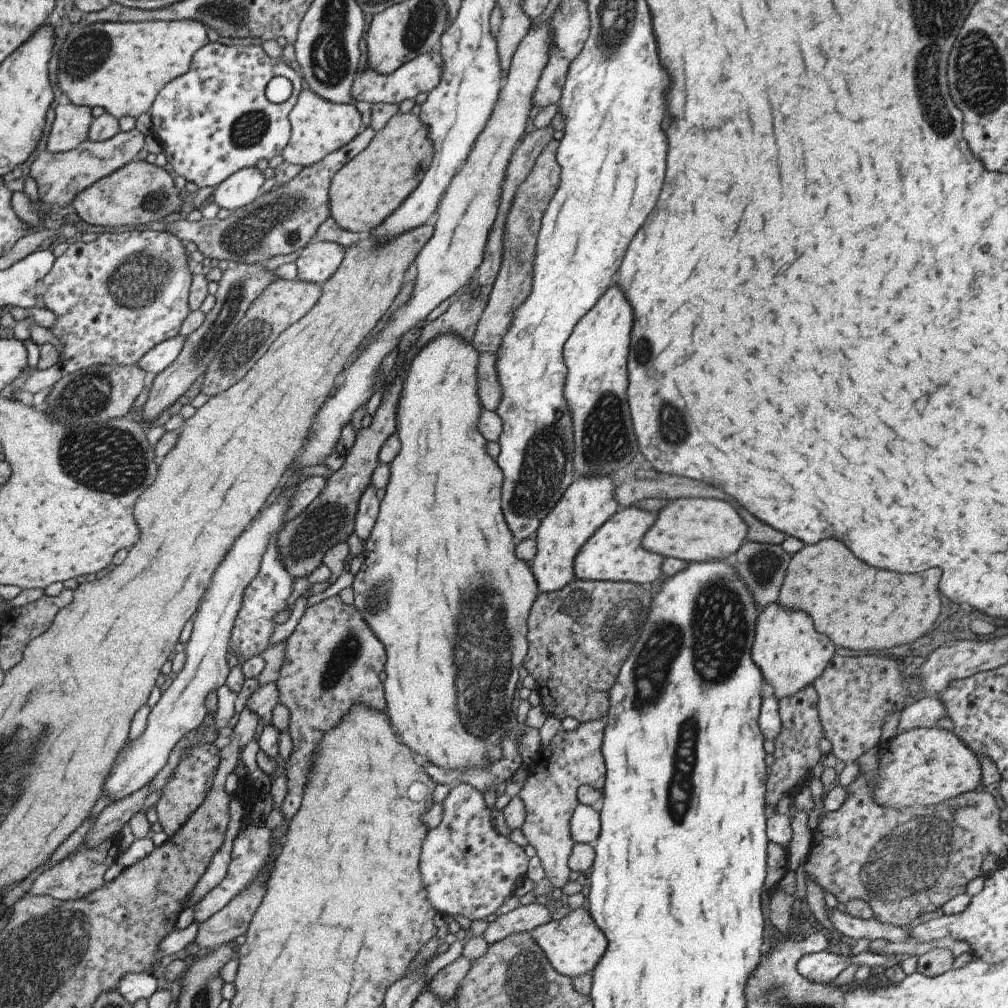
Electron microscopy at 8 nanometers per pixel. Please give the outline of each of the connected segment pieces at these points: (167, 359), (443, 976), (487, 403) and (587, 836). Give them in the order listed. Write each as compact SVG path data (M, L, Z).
M181 335L160 342L158 346L146 352L137 364L146 373L153 372L154 374L158 374L162 370L166 370L178 358L178 354L182 352L185 342L185 338Z
M461 955L452 964L449 964L434 975L428 984L428 990L434 996L442 998L445 1003L452 1000L452 998L456 998L456 990L458 987L460 988L464 978L468 975L470 966L472 966L471 961Z
M480 354L478 360L478 372L480 372L480 386L478 386L478 396L480 404L488 410L495 411L502 398L500 392L500 380L496 371L496 358L491 354Z
M578 804L572 814L569 829L574 843L594 846L601 830L599 813L590 806Z

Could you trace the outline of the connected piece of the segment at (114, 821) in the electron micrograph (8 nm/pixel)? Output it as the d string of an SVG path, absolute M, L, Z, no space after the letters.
M149 783L123 799L112 801L99 814L99 818L92 829L88 831L81 845L93 847L113 838L126 822L144 808L144 800L149 794Z

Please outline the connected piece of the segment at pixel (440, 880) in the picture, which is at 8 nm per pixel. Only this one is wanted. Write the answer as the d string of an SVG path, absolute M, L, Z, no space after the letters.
M470 784L452 787L442 805L440 824L427 832L422 844L420 870L427 898L443 916L485 920L514 894L527 875L529 857L525 848L512 842L494 826L483 794Z

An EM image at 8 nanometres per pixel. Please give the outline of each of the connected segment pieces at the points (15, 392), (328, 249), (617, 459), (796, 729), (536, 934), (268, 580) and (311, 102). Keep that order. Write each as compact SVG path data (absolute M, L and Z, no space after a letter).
M60 363L46 370L38 370L37 367L32 368L28 364L20 373L20 376L12 382L8 390L11 390L13 396L19 396L21 393L31 396L35 395L42 389L50 388L60 380L64 375Z
M313 239L299 253L300 257L295 261L298 272L297 279L322 286L336 273L340 264L342 264L344 247L336 244L336 242L319 242Z
M614 284L576 324L564 344L563 358L567 368L564 400L572 416L573 466L578 476L612 476L613 472L628 466L639 451L626 400L626 358L634 324L632 316L634 312L624 290Z
M813 684L800 688L800 692L794 696L778 700L778 706L781 730L774 740L774 764L769 768L766 780L765 806L768 811L775 810L782 797L794 796L804 787L804 782L810 778L812 770L822 758L819 744L820 739L824 738L824 728L818 713L818 694Z
M583 907L571 910L560 920L549 921L534 928L530 934L536 940L536 944L542 948L556 972L572 980L576 976L592 974L608 946L604 932L600 932L600 928L596 927L592 919L592 914Z
M276 532L276 536L272 536L272 540L270 540L270 544L268 544L268 548L266 548L266 552L264 552L264 556L262 556L258 576L246 589L246 592L244 592L242 608L240 608L240 612L238 612L233 628L233 639L231 640L231 644L236 649L236 658L238 658L238 661L248 661L252 656L260 655L269 646L270 637L274 634L274 629L277 625L276 622L274 622L274 616L286 610L286 602L288 602L288 598L290 598L293 592L293 584L296 583L295 578L292 578L292 576L284 570L284 564L282 564L282 560L280 560L280 552L278 552L277 544L278 534L279 532Z
M302 90L289 115L291 136L282 152L284 160L308 167L349 144L361 132L362 126L362 116L355 105L328 102L312 90Z

